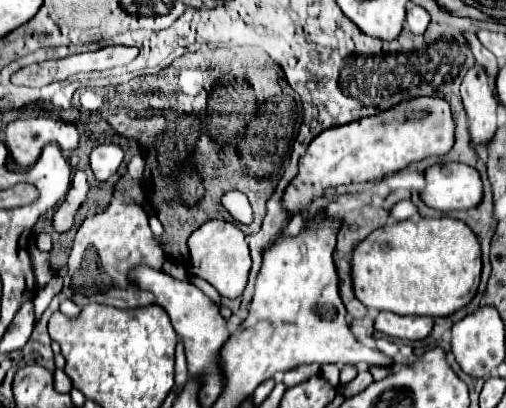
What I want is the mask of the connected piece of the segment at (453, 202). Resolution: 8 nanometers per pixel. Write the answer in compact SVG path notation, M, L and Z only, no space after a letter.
M435 163L423 171L425 189L421 201L437 211L459 211L475 207L483 197L479 173L465 163Z

